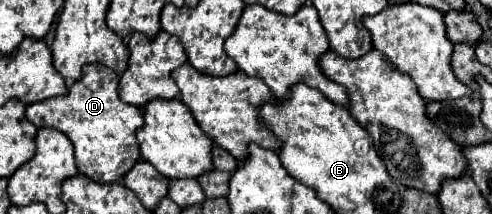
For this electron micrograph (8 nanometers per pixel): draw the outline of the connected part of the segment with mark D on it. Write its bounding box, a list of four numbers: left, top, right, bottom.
[27,64,145,182]

